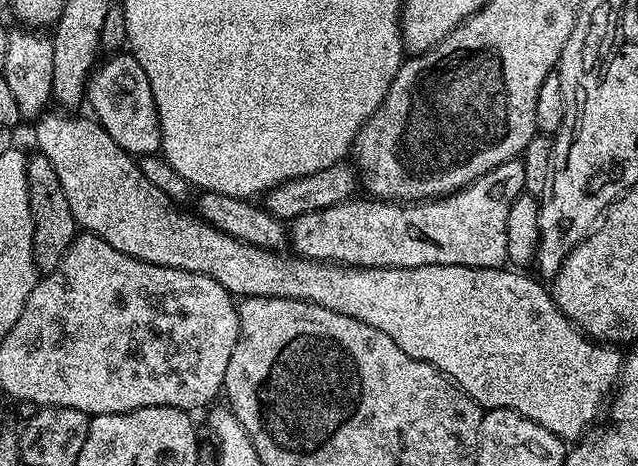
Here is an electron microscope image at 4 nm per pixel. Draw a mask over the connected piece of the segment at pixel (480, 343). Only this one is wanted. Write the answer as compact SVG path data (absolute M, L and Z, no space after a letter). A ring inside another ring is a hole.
M46 112L36 119L36 149L44 154L51 164L51 168L55 168L55 176L59 176L59 193L65 197L66 202L69 204L69 210L73 213L74 220L81 225L80 229L107 240L107 244L111 244L111 248L144 262L202 274L219 284L223 284L223 288L234 296L240 296L241 298L298 298L304 302L313 302L316 306L322 306L328 310L357 318L363 324L371 324L371 328L379 328L379 332L391 336L391 340L395 340L395 344L399 344L399 348L403 348L403 352L407 352L407 356L431 364L435 369L440 370L446 378L456 382L469 397L477 401L478 406L485 410L514 410L519 412L523 416L535 420L535 424L543 424L543 428L547 428L547 432L555 432L555 436L559 436L566 444L576 443L598 421L596 418L601 414L601 405L604 402L606 405L607 399L614 393L621 376L622 351L617 351L620 349L616 345L602 344L582 334L569 321L567 316L563 316L561 309L553 302L552 293L546 287L544 290L540 286L542 283L536 277L534 277L535 279L528 278L525 275L528 273L518 272L513 268L505 270L506 268L482 268L479 266L420 266L419 268L375 269L373 266L356 267L331 262L315 262L300 256L284 258L286 256L284 253L275 250L264 250L258 246L247 244L243 240L235 240L235 236L227 236L223 232L219 232L200 217L194 216L192 213L190 213L191 215L184 214L181 211L184 209L178 208L166 194L159 192L159 188L155 188L155 184L151 184L151 180L147 180L147 176L143 176L141 167L135 161L134 155L127 154L123 148L119 148L119 144L115 144L115 140L111 140L111 136L101 126L100 122L89 116L86 116L86 118L73 118L77 116L69 112L57 113L61 114Z

